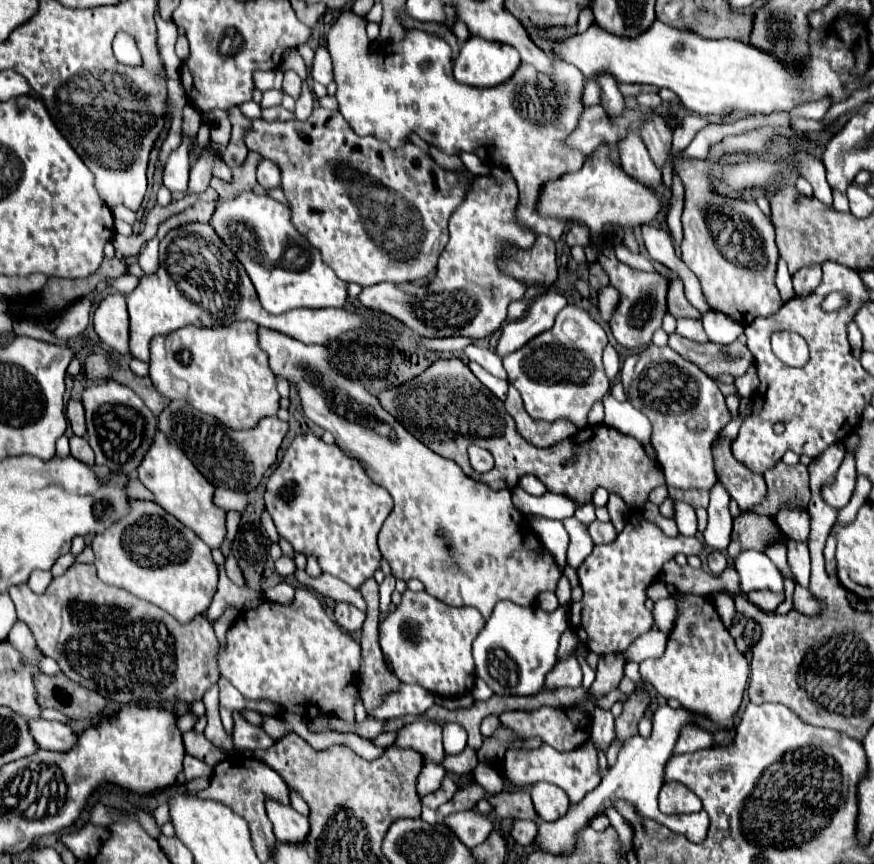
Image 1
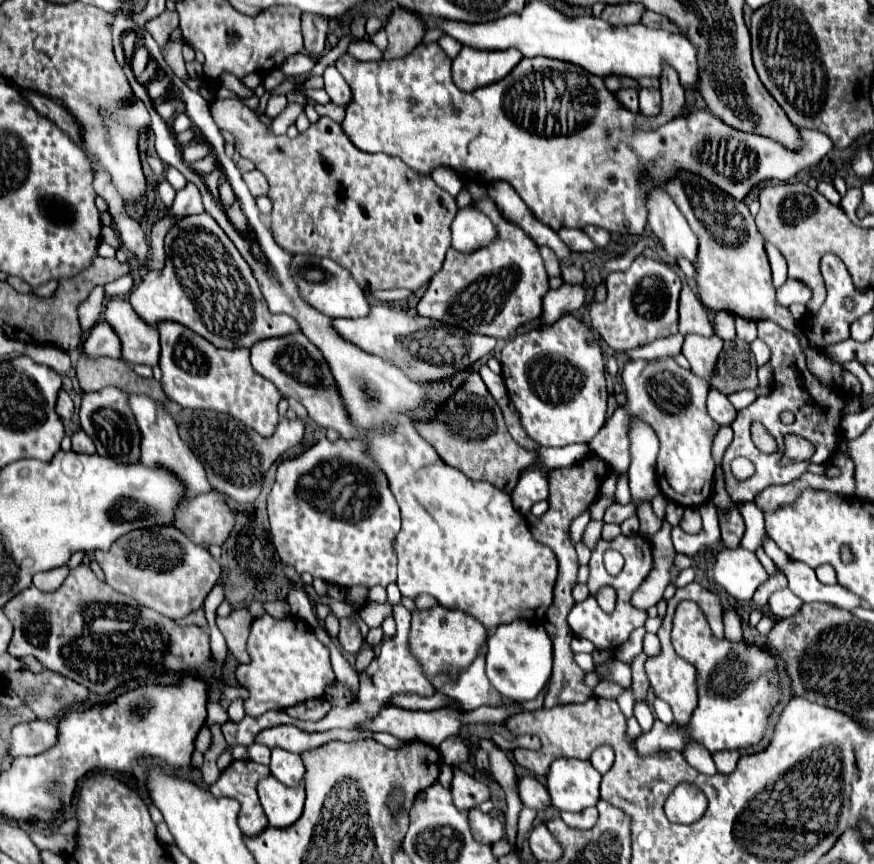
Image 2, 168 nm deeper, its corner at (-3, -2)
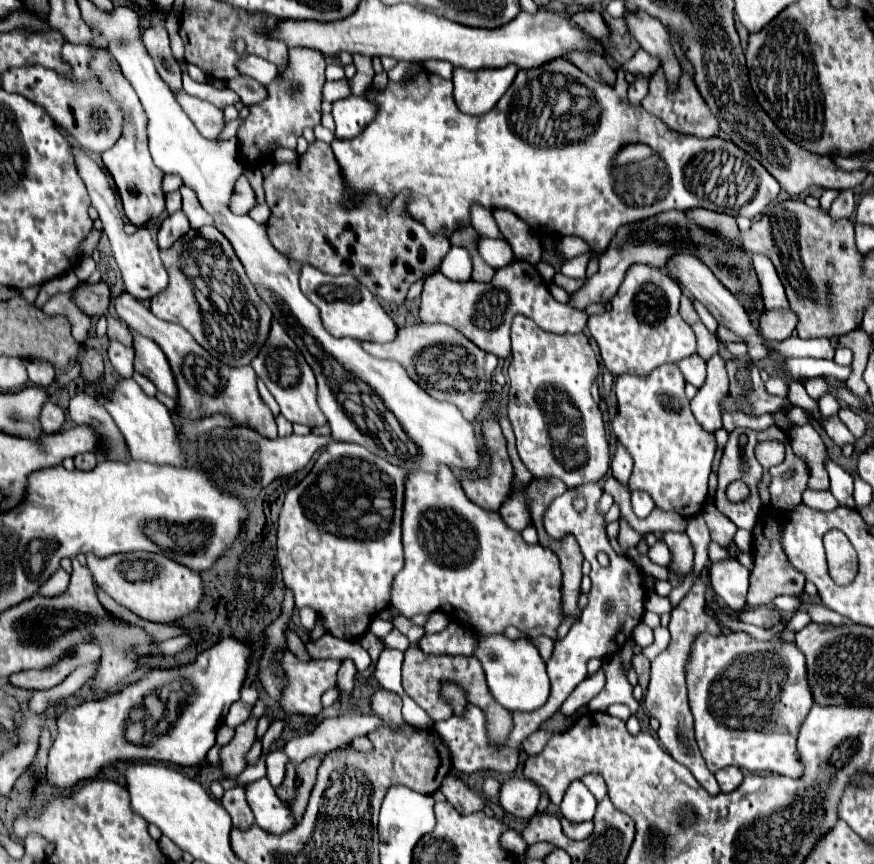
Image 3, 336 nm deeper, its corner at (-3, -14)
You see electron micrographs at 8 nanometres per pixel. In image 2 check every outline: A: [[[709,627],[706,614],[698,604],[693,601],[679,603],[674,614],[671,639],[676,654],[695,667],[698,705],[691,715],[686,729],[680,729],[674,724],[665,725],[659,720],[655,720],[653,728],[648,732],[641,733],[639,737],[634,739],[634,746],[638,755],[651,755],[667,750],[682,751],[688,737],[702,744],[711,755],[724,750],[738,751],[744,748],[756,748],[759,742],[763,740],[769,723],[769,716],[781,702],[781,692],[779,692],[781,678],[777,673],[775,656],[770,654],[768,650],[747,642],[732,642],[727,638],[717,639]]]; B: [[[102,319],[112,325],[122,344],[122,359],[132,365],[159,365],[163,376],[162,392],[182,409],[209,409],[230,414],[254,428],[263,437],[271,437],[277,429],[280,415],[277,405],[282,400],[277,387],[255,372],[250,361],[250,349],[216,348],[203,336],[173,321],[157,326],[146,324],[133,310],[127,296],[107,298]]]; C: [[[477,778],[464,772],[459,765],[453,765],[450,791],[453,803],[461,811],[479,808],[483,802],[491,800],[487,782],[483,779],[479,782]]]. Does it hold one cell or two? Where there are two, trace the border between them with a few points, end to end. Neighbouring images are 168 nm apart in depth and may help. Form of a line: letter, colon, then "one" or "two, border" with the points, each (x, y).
A: one
B: two, border (156, 327), (159, 337), (158, 364)
C: one

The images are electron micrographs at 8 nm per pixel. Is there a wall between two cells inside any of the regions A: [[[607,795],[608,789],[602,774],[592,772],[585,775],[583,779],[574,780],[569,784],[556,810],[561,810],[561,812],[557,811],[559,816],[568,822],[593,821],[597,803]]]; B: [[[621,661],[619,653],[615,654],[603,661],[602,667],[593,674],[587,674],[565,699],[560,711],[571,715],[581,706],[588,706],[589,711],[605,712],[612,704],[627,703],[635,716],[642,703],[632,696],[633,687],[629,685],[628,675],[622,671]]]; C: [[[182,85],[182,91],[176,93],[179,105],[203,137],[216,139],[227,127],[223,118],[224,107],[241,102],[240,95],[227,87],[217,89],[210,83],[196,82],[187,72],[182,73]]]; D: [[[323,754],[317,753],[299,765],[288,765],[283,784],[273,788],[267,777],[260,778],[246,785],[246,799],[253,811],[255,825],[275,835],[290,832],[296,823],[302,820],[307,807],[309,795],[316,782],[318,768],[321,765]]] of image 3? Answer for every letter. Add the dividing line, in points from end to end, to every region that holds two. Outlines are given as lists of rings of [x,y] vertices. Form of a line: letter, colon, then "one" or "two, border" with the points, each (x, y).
A: two, border (582, 779), (581, 781), (598, 802)
B: two, border (602, 666), (605, 674), (604, 686), (587, 705)
C: two, border (182, 91), (200, 95), (222, 109)
D: two, border (276, 789), (276, 793), (290, 805), (296, 822)

